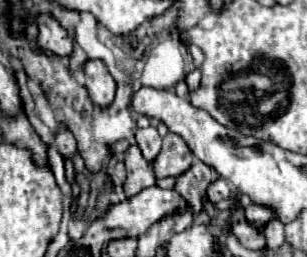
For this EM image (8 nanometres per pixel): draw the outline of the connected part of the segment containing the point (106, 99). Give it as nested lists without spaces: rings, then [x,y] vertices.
[[[87,60],[83,70],[85,70],[85,88],[89,90],[89,96],[95,102],[95,106],[99,108],[109,106],[115,98],[115,80],[109,74],[105,62]]]

